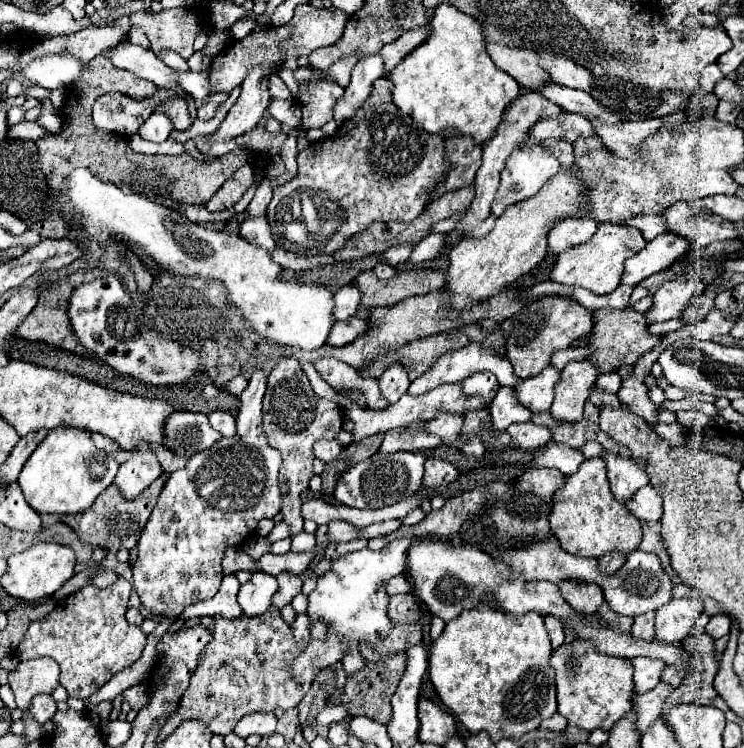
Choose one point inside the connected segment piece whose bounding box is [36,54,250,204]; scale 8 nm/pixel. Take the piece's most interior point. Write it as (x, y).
(80, 144)

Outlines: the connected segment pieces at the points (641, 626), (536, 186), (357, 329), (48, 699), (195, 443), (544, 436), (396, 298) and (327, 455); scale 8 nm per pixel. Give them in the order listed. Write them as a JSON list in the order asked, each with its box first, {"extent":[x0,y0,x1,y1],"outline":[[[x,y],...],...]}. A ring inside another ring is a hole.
[{"extent":[632,612,656,642],"outline":[[[646,612],[646,614],[640,614],[638,618],[634,618],[632,634],[646,642],[654,640],[654,616],[656,616],[656,612]]]},{"extent":[466,136,560,238],"outline":[[[532,136],[524,138],[524,140],[518,144],[518,148],[514,148],[514,152],[508,156],[506,166],[504,166],[504,170],[500,172],[500,186],[498,186],[498,190],[496,190],[496,200],[492,202],[490,216],[488,216],[486,220],[482,220],[478,226],[470,228],[470,230],[466,232],[466,236],[474,236],[474,238],[486,236],[486,234],[494,228],[496,218],[500,218],[500,214],[506,210],[506,206],[534,196],[558,170],[560,170],[560,162],[558,162],[558,158],[556,158],[552,152],[548,152],[548,150],[546,150],[538,140],[534,140]]]},{"extent":[328,316,370,346],"outline":[[[352,316],[348,320],[336,322],[334,330],[330,332],[328,344],[330,346],[346,346],[350,342],[354,342],[356,338],[360,338],[362,334],[366,334],[370,330],[370,320],[368,318],[358,318]]]},{"extent":[30,694,56,724],"outline":[[[38,694],[30,704],[30,712],[40,724],[44,724],[56,714],[56,702],[50,694]]]},{"extent":[164,412,222,458],"outline":[[[178,412],[166,420],[166,442],[164,446],[178,456],[190,458],[202,450],[208,450],[222,436],[210,426],[206,414]]]},{"extent":[506,422,552,450],"outline":[[[524,422],[524,424],[510,424],[506,428],[506,432],[510,434],[512,446],[514,448],[522,448],[522,450],[532,450],[538,446],[544,446],[550,442],[552,434],[548,428],[536,426],[532,422]]]},{"extent":[354,268,446,308],"outline":[[[412,268],[400,270],[396,276],[388,280],[378,280],[372,270],[360,274],[354,284],[362,292],[362,306],[376,308],[376,306],[394,306],[406,298],[420,296],[432,290],[440,290],[446,286],[446,272],[444,270],[430,270],[430,268]]]},{"extent":[313,440,342,462],"outline":[[[322,440],[315,443],[313,450],[318,460],[332,462],[342,452],[342,444],[338,440]]]}]

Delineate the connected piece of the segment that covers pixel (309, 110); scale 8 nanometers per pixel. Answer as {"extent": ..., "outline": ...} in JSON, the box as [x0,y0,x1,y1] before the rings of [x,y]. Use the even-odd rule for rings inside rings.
{"extent":[296,80,344,128],"outline":[[[324,80],[300,84],[296,104],[302,110],[302,128],[322,128],[332,120],[334,104],[342,98],[344,88],[338,84],[328,84]]]}

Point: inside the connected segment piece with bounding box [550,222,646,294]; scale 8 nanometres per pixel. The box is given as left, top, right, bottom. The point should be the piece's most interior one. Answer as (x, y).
(596, 265)

